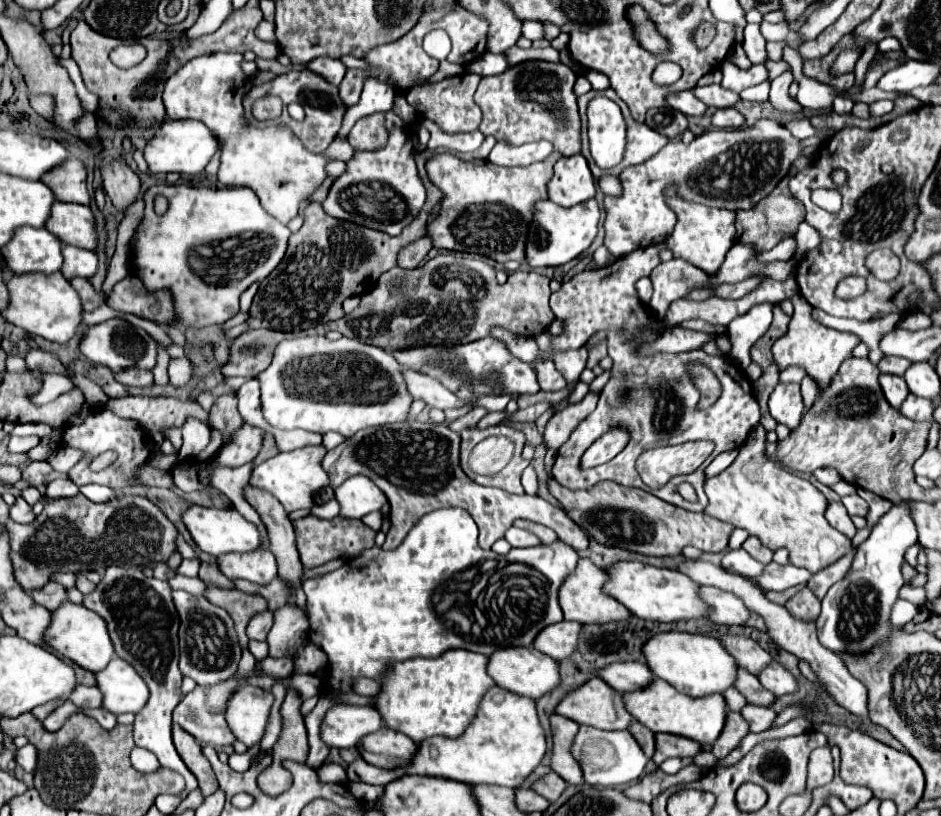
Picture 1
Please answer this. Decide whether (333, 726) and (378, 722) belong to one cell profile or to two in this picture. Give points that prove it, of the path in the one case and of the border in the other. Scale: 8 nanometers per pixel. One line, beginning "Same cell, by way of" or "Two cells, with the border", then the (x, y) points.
Same cell, by way of (355, 715)

